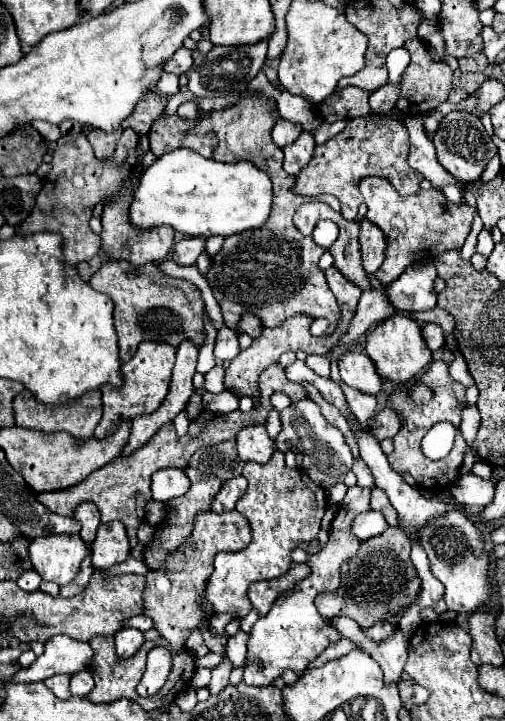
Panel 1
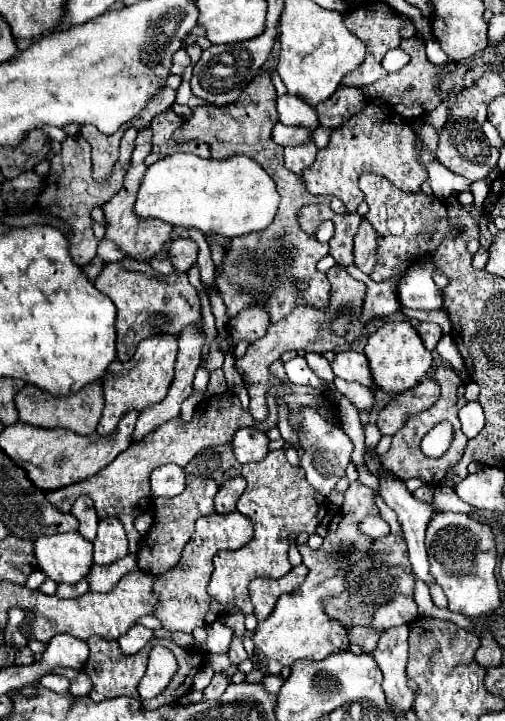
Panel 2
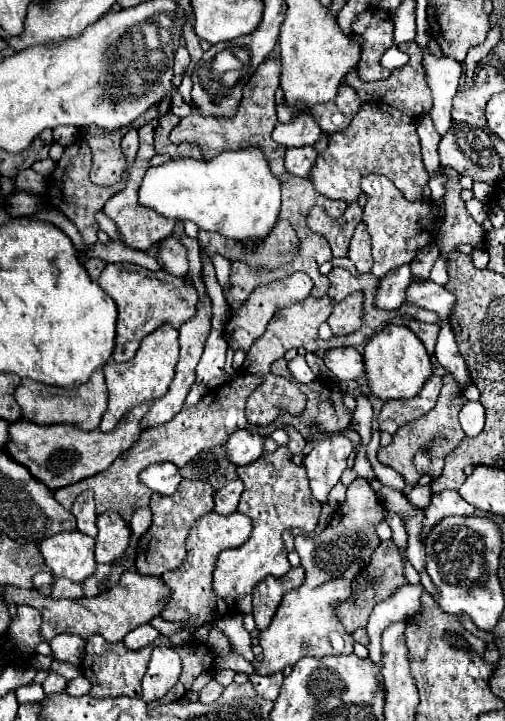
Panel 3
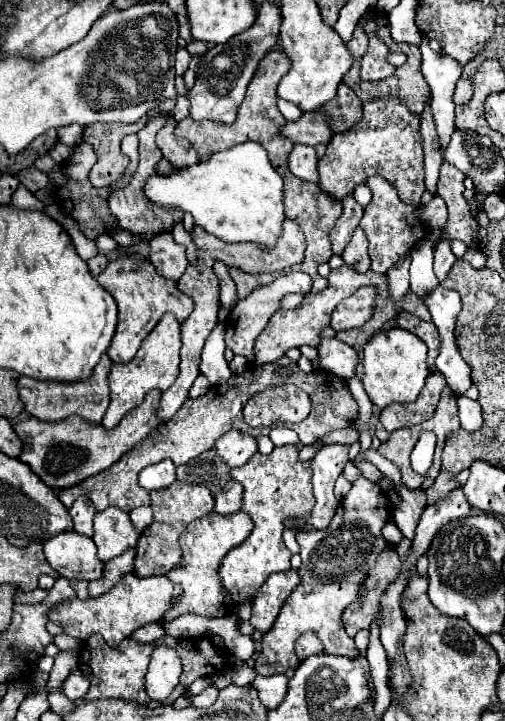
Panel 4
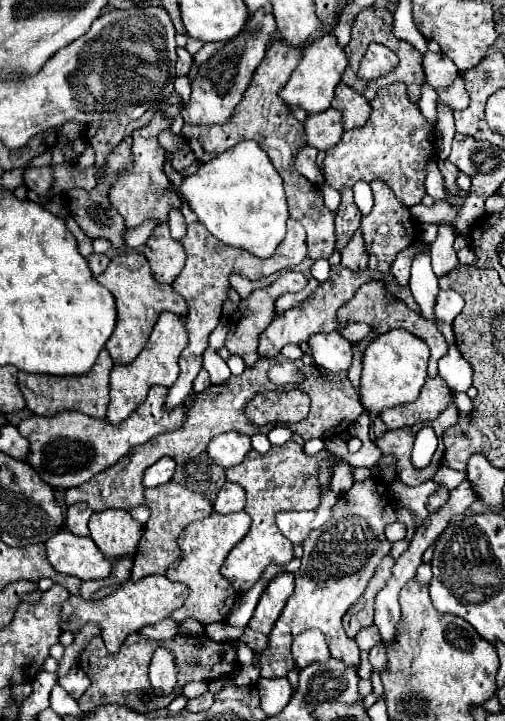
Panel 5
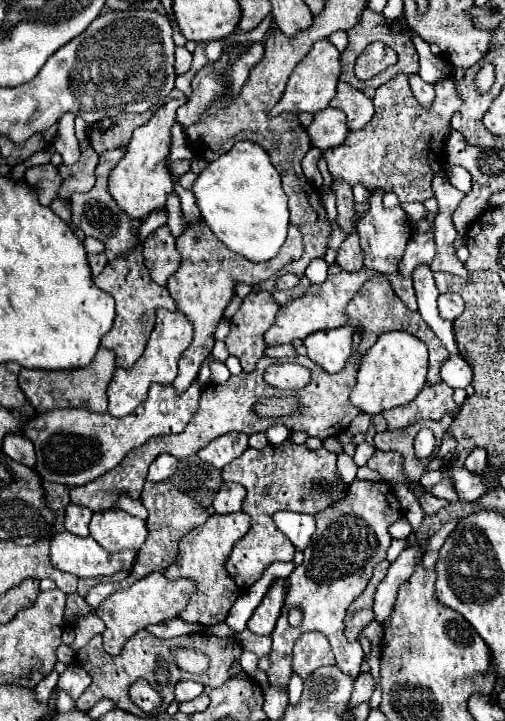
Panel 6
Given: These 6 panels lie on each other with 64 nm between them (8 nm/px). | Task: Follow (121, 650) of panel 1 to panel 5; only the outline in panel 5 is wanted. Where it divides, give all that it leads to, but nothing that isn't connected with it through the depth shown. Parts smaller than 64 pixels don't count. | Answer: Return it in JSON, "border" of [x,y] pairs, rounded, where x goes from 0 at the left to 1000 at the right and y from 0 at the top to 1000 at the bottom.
{"border":[[[329,857],[329,860],[309,863],[301,868],[277,871],[277,879],[297,888],[329,888],[329,885],[349,882],[349,877],[352,877],[352,863],[345,863],[341,857]]]}

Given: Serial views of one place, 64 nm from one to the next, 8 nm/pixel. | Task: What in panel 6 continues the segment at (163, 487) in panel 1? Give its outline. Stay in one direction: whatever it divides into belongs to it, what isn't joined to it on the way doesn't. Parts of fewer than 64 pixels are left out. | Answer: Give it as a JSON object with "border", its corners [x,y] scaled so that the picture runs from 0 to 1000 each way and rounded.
{"border":[[[337,630],[313,632],[297,644],[289,666],[297,666],[297,669],[325,669],[325,666],[333,666],[349,655],[349,644],[352,644],[352,638],[345,632],[337,632]]]}

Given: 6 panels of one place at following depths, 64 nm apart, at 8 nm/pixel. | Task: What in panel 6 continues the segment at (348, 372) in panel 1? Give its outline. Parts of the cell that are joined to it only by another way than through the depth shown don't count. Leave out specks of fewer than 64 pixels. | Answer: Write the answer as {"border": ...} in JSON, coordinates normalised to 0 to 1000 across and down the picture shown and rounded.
{"border":[[[673,452],[606,466],[602,480],[610,485],[610,497],[653,519],[673,516],[697,494],[697,460],[697,452]]]}

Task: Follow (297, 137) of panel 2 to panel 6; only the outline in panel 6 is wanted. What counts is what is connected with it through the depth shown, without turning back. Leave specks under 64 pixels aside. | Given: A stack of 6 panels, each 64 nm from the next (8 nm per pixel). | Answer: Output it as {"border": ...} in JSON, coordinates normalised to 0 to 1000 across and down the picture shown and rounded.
{"border":[[[646,150],[626,155],[618,172],[610,175],[610,186],[618,191],[618,202],[634,205],[638,211],[673,202],[689,186],[681,155],[665,150]]]}

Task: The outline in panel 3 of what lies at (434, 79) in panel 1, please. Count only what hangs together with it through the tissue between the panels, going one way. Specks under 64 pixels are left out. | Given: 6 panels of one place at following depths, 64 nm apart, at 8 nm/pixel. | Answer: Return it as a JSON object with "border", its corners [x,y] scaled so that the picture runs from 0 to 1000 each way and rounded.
{"border":[[[796,58],[792,61],[792,69],[796,72],[808,72],[812,83],[804,92],[780,97],[764,111],[756,114],[717,114],[709,108],[707,92],[697,96],[697,100],[685,103],[685,114],[709,128],[709,133],[729,141],[729,139],[741,139],[741,141],[768,141],[776,144],[780,150],[788,150],[792,155],[800,155],[804,161],[816,161],[816,164],[832,164],[840,158],[851,155],[855,150],[855,130],[851,130],[851,119],[844,114],[844,97],[836,92],[836,67],[824,61],[824,58]]]}

